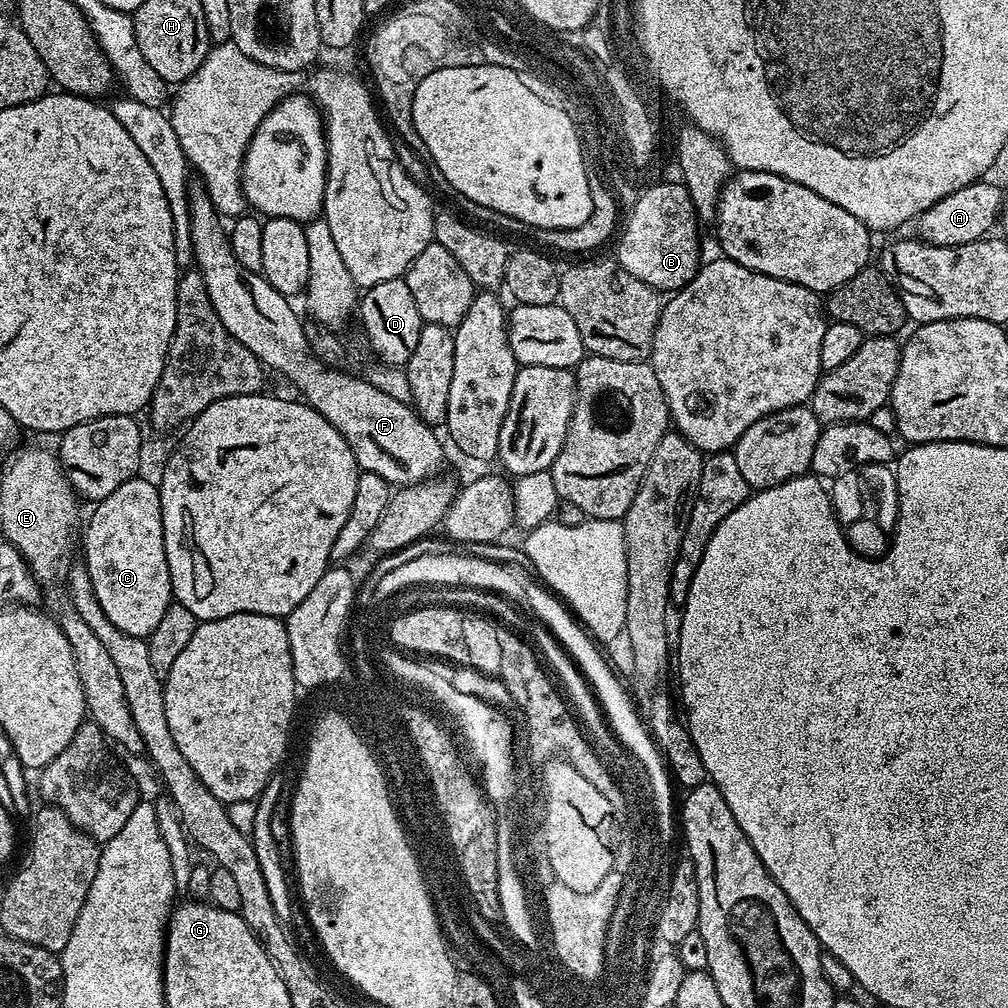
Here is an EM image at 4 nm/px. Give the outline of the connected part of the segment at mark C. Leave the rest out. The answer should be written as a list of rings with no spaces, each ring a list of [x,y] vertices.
[[[133,478],[122,482],[122,486],[118,486],[118,490],[114,490],[114,494],[110,494],[105,500],[99,501],[95,505],[96,508],[92,512],[92,517],[87,517],[86,523],[82,528],[82,552],[84,548],[83,563],[90,574],[90,582],[94,586],[94,594],[98,598],[98,602],[102,606],[102,610],[106,614],[106,618],[110,618],[110,622],[114,622],[114,626],[118,626],[118,630],[122,630],[131,636],[147,638],[154,630],[154,626],[158,626],[158,622],[162,619],[162,614],[166,614],[169,604],[173,603],[172,595],[172,579],[170,578],[170,570],[166,562],[166,550],[164,549],[164,523],[162,522],[162,506],[160,505],[160,490],[155,483],[152,484],[148,480],[140,480],[141,478]]]

